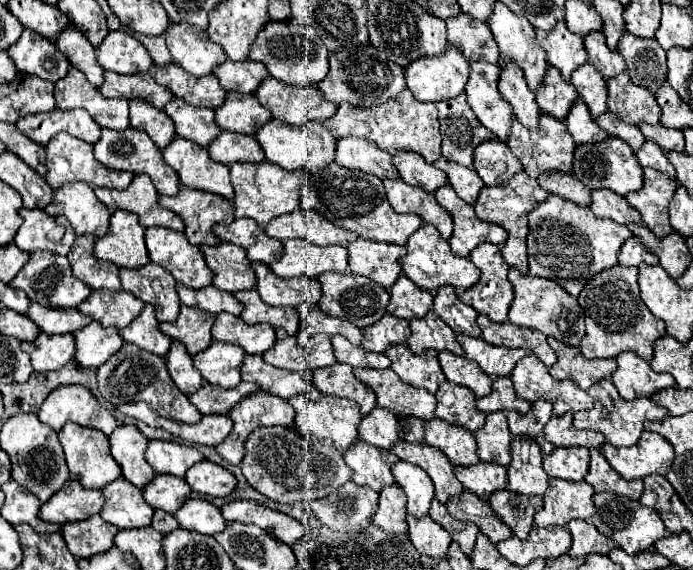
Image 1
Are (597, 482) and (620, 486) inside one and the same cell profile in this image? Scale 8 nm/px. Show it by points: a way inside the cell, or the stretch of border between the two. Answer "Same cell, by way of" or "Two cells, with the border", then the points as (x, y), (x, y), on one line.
Same cell, by way of (599, 484)

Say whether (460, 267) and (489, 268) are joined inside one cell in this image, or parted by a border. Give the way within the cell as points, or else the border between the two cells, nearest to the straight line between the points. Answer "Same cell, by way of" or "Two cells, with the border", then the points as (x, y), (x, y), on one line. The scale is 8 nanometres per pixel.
Two cells, with the border (457, 292), (470, 289), (480, 280), (480, 270), (469, 258)

